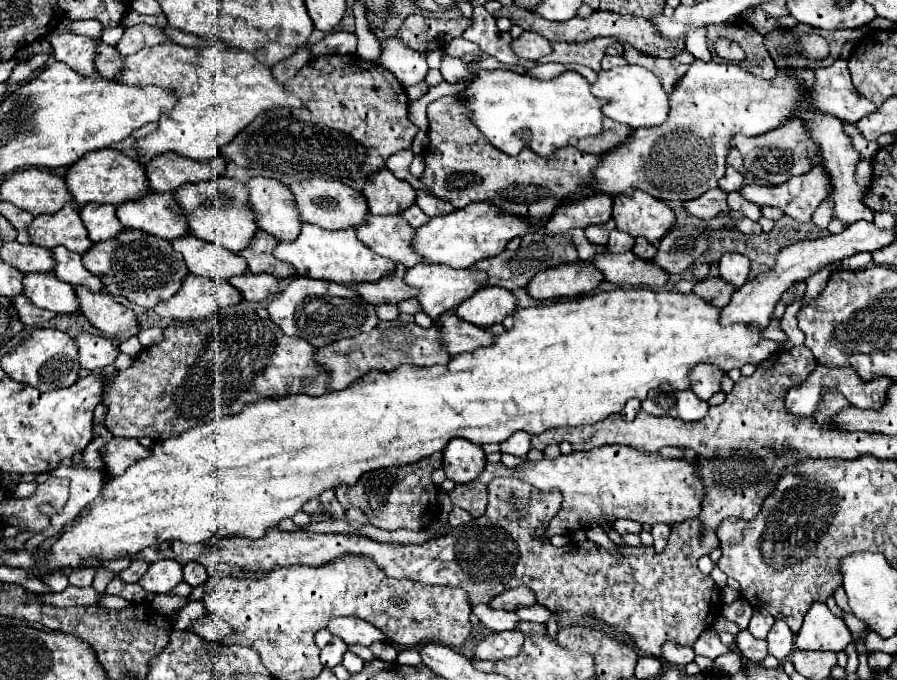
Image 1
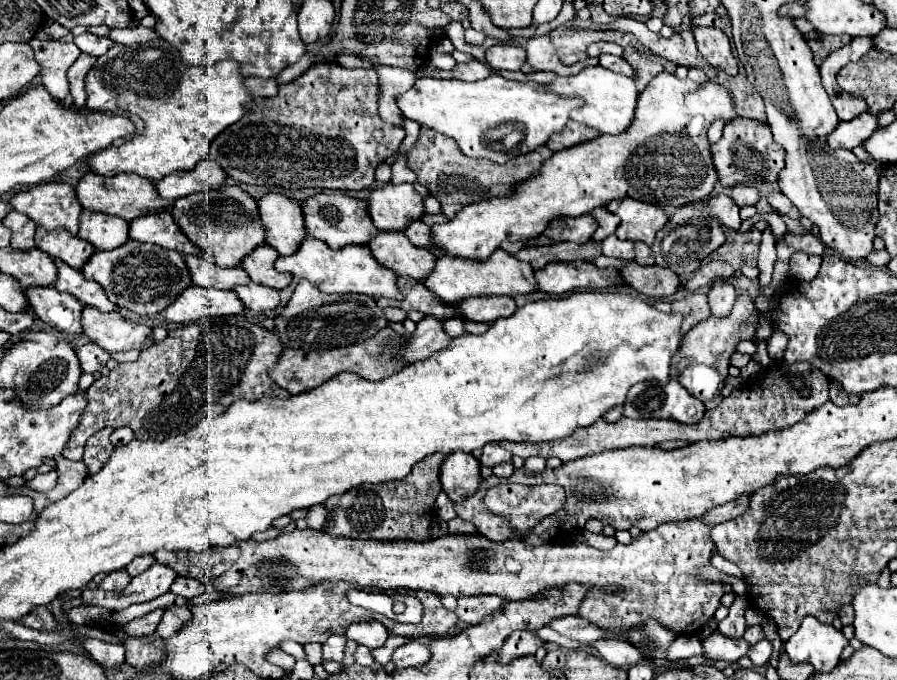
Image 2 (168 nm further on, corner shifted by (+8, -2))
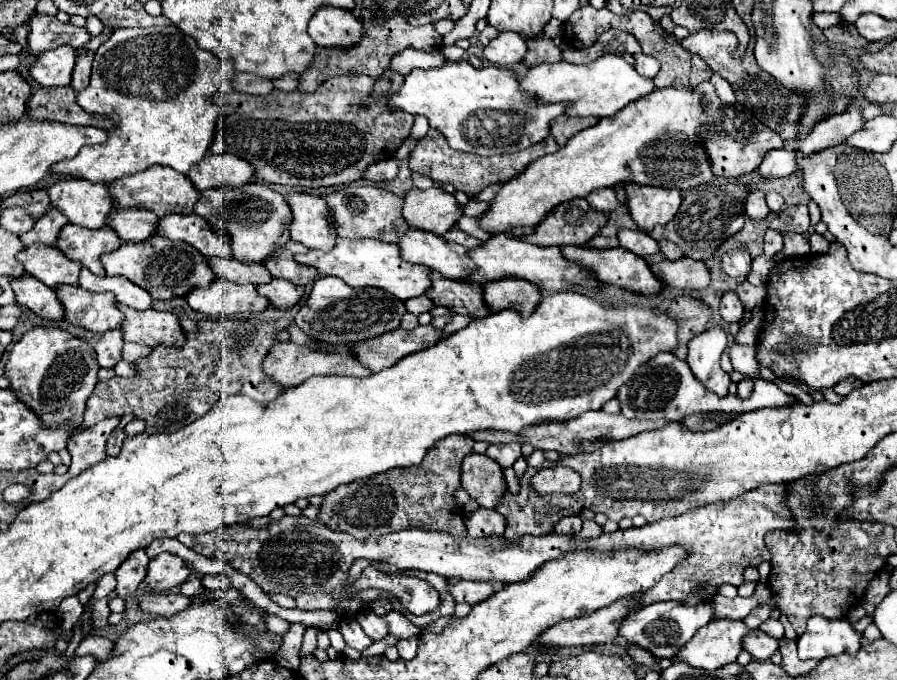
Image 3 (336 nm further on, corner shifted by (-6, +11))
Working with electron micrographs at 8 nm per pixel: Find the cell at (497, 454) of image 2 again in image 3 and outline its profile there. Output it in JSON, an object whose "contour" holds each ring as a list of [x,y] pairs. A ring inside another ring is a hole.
{"contour":[[[504,444],[504,446],[488,446],[486,454],[496,460],[502,468],[512,468],[512,464],[522,456],[520,454],[520,444]]]}

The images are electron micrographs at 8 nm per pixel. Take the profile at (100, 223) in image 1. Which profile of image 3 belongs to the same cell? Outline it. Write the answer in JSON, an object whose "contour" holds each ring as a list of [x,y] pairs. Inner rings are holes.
{"contour":[[[116,208],[108,226],[114,228],[124,242],[146,242],[152,234],[156,234],[158,222],[160,218],[150,210]]]}

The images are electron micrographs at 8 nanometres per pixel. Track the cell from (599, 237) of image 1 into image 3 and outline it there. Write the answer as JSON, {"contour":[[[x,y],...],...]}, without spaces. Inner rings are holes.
{"contour":[[[600,188],[600,190],[594,190],[592,194],[586,196],[586,200],[600,212],[612,212],[616,210],[616,206],[620,206],[616,202],[616,194],[612,188]]]}

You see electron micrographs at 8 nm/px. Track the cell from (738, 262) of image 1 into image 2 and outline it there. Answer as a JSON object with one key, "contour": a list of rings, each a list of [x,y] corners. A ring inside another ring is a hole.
{"contour":[[[716,279],[710,287],[708,299],[710,299],[712,315],[728,315],[730,307],[734,305],[734,299],[736,299],[736,291],[734,291],[732,281],[730,279]]]}

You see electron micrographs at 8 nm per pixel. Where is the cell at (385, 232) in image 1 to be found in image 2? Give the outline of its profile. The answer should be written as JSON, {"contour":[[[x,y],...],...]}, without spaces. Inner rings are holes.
{"contour":[[[378,231],[368,241],[374,259],[386,265],[396,275],[408,275],[414,279],[424,279],[436,263],[436,255],[420,249],[408,241],[404,231]]]}

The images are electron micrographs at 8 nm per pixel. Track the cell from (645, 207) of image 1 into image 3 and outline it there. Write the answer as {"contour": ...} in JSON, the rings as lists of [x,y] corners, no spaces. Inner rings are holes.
{"contour":[[[628,184],[628,206],[640,230],[650,232],[656,224],[668,224],[682,202],[682,190]]]}

